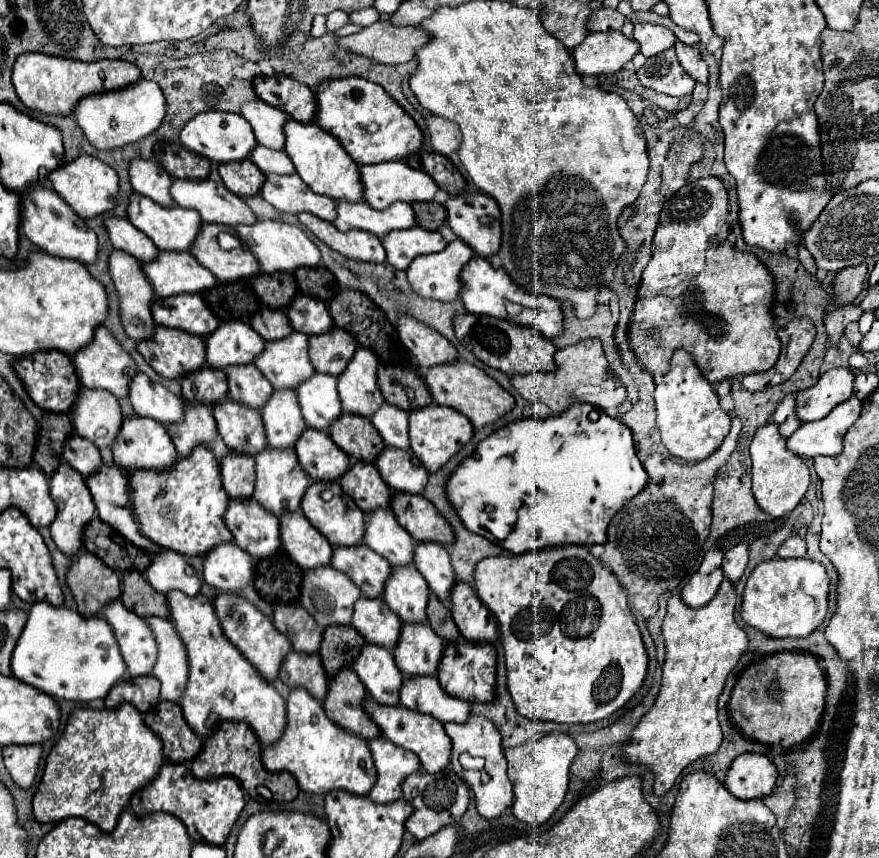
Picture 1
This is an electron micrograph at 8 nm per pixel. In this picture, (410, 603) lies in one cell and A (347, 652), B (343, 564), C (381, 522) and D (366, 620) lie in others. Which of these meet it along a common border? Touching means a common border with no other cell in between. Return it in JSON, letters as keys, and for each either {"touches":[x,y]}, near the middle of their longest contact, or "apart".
{"A":"apart","B":{"touches":[385,581]},"C":{"touches":[401,565]},"D":{"touches":[392,609]}}

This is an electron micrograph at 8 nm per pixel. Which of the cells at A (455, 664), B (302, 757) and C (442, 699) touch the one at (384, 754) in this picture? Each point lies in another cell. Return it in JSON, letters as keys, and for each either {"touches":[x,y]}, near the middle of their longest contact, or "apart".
{"A":"apart","B":{"touches":[374,766]},"C":"apart"}

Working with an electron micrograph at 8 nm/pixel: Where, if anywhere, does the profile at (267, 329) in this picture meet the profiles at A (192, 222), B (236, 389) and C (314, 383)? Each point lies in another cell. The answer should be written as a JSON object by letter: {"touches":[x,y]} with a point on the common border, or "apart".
{"A":"apart","B":"apart","C":"apart"}

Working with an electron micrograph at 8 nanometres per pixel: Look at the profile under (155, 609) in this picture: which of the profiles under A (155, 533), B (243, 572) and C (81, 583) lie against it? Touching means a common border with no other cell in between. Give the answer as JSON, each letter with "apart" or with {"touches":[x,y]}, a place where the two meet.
{"A":"apart","B":"apart","C":{"touches":[120,584]}}

